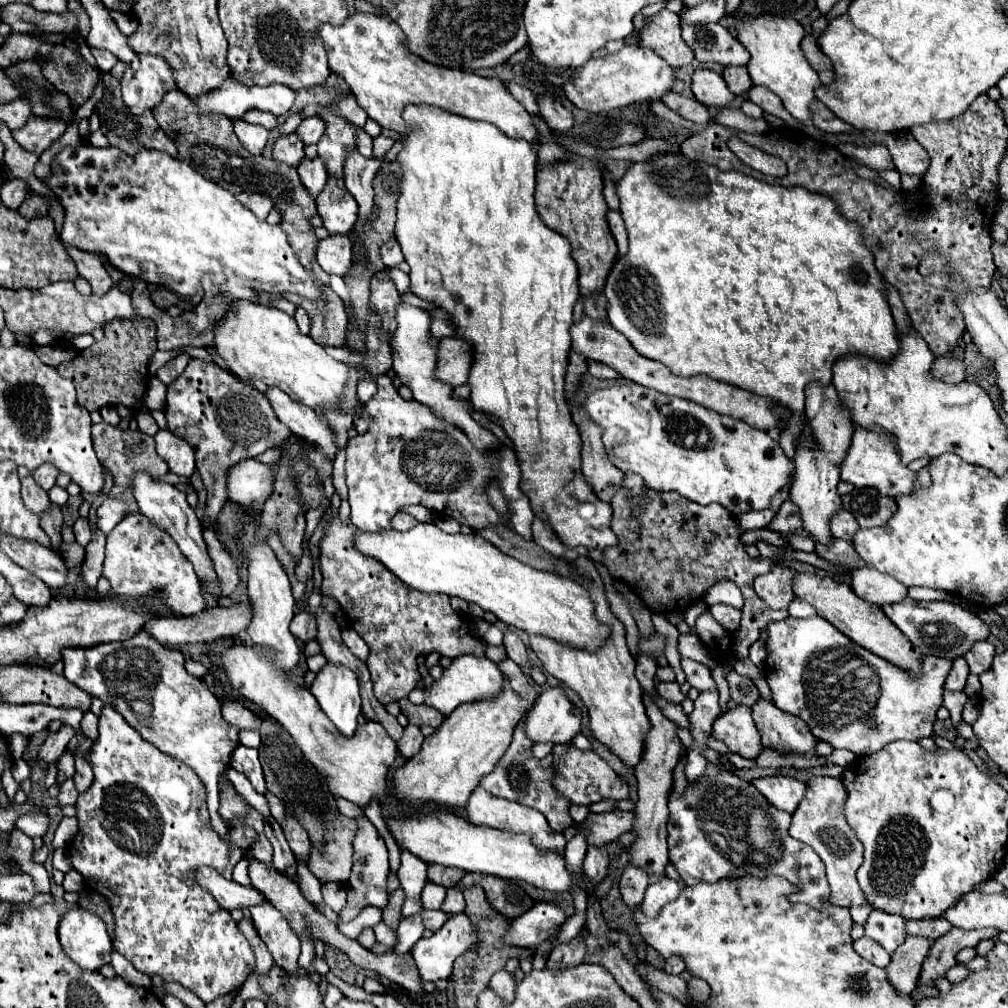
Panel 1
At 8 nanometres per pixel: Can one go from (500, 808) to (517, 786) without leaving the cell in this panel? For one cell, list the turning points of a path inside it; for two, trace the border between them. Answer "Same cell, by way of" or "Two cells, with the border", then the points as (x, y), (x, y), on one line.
Two cells, with the border (480, 784), (490, 794), (537, 809), (547, 819), (552, 832), (556, 834), (562, 833)

